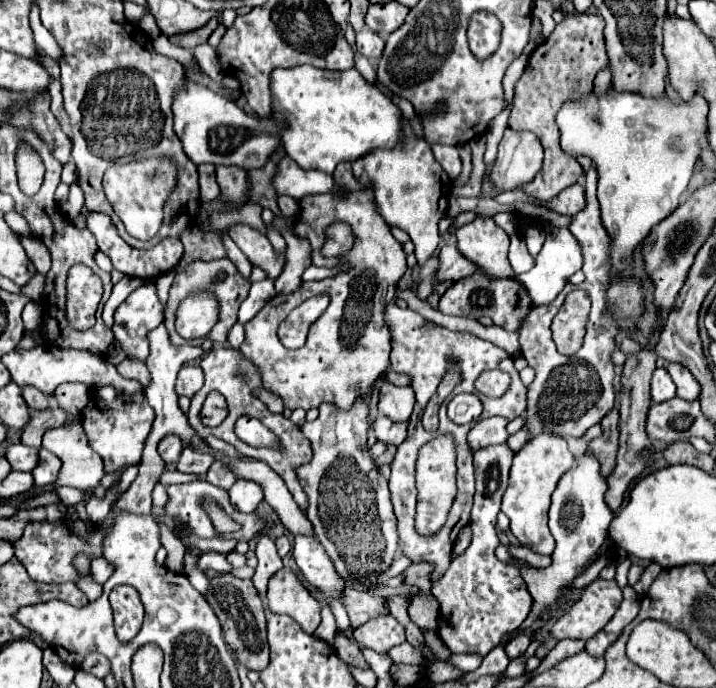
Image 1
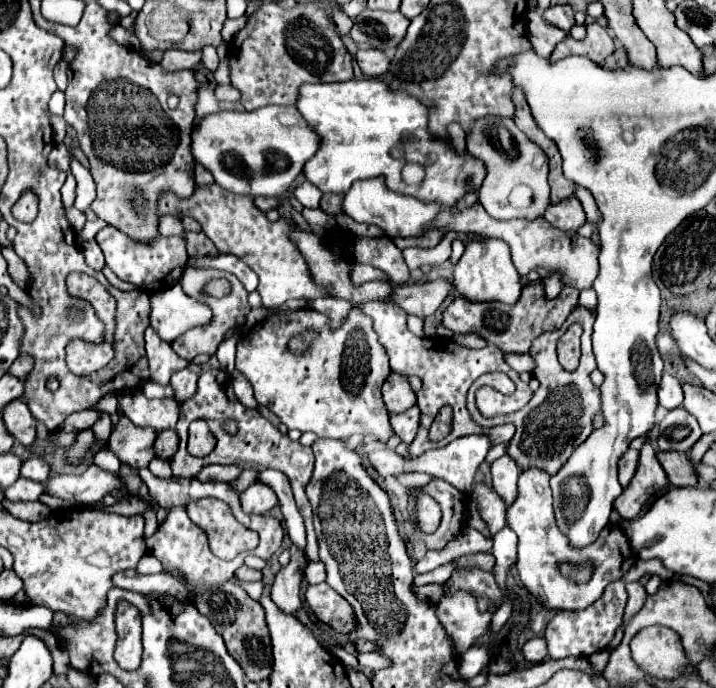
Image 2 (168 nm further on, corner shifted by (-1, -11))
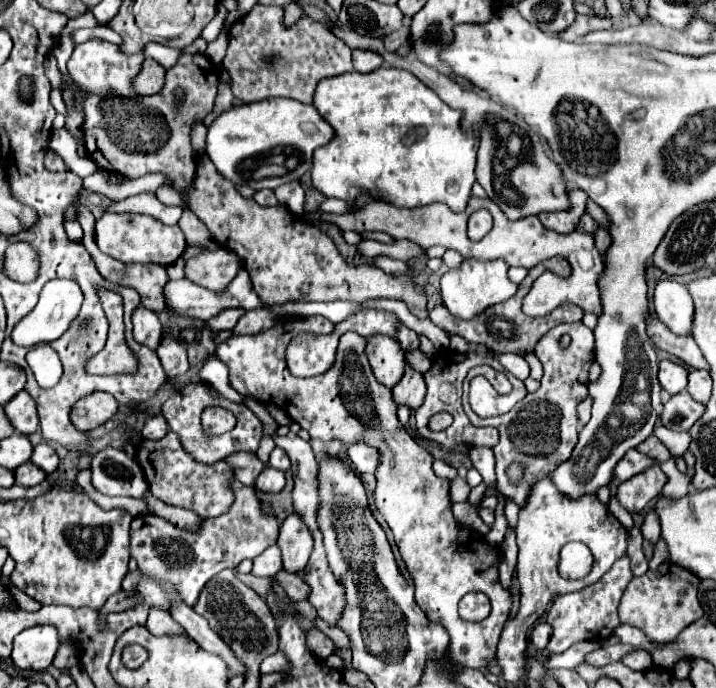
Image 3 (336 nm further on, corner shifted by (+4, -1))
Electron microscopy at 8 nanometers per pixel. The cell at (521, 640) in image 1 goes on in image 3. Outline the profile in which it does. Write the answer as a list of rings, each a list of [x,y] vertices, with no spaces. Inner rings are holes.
[[[547,622],[537,624],[537,626],[533,628],[533,632],[531,632],[531,644],[533,644],[535,648],[539,648],[539,650],[543,650],[543,648],[547,646],[549,638],[551,638],[551,626],[549,626]]]

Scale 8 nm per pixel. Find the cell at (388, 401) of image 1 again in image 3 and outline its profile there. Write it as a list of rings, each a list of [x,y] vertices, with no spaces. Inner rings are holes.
[[[375,334],[367,338],[365,352],[375,378],[387,388],[393,388],[401,380],[403,366],[405,366],[405,354],[399,342],[389,336]]]

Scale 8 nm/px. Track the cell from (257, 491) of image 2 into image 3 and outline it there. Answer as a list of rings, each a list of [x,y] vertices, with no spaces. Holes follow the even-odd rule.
[[[267,466],[267,468],[259,474],[259,478],[257,478],[257,482],[255,482],[255,488],[261,490],[261,492],[267,492],[267,494],[271,494],[271,492],[281,492],[283,486],[285,486],[285,472],[273,470],[271,466]]]

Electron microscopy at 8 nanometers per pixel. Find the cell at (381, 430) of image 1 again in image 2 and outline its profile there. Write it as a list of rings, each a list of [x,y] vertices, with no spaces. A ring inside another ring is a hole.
[[[412,406],[412,408],[408,408],[402,414],[392,414],[390,416],[390,426],[392,426],[394,436],[398,436],[402,440],[402,444],[408,446],[414,440],[414,436],[416,436],[418,420],[420,420],[418,406]]]

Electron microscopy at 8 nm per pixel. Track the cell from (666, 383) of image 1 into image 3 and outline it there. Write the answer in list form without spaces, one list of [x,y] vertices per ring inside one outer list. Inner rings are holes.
[[[671,360],[659,362],[659,382],[669,394],[679,394],[687,388],[689,370],[683,364],[675,364]]]

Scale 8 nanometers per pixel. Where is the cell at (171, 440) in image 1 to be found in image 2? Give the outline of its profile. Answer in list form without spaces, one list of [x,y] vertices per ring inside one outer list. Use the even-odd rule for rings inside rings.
[[[176,430],[158,432],[154,448],[156,448],[156,456],[158,458],[170,460],[170,456],[174,456],[174,452],[178,450],[178,434],[176,434]]]

